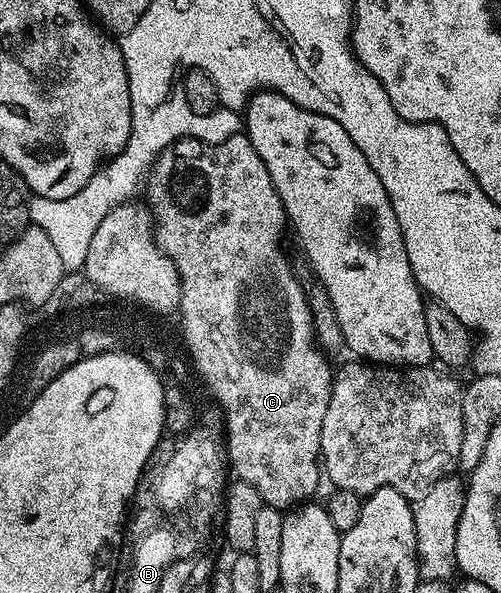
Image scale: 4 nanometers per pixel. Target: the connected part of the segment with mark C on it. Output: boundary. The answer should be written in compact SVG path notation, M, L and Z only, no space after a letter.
M238 134L238 136L229 136L226 140L221 140L218 144L208 144L205 138L186 138L177 140L170 148L165 148L157 156L157 161L150 168L148 177L143 185L143 196L145 192L144 203L147 205L148 211L151 213L152 223L155 225L155 235L157 237L157 245L165 251L165 255L171 258L171 262L177 267L177 273L181 276L181 307L179 309L179 317L181 316L181 328L185 331L183 337L184 347L187 349L188 359L191 361L192 367L195 369L196 375L209 387L208 395L212 397L215 403L224 412L225 439L228 443L228 467L231 469L232 475L238 480L247 482L251 486L255 486L257 493L261 495L262 501L270 508L280 508L282 510L292 509L294 506L300 505L302 502L308 501L310 498L317 496L317 483L323 474L322 465L319 463L321 458L321 435L323 434L323 417L327 415L327 406L331 398L331 390L333 389L333 377L335 375L334 365L329 365L329 360L324 351L319 347L315 339L315 329L313 326L313 311L309 308L309 296L303 285L297 281L297 276L293 273L293 264L289 261L289 256L285 253L285 248L281 245L281 239L285 236L285 228L287 232L287 217L285 207L279 198L279 194L275 190L275 182L271 182L271 174L267 174L267 166L263 162L263 158L259 158L259 154L255 150L255 146L251 144L248 136Z

